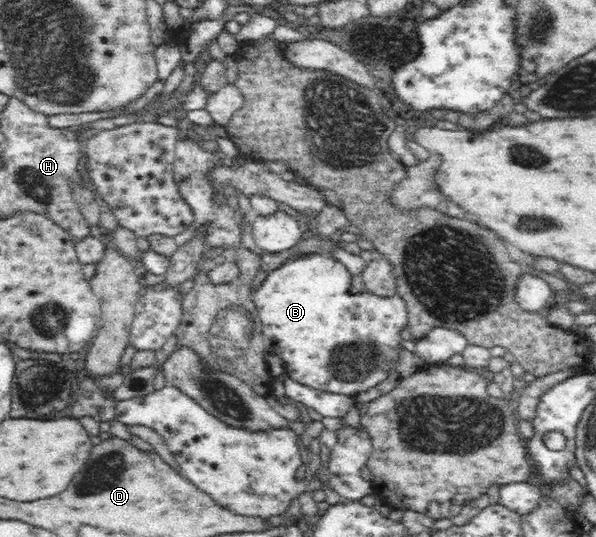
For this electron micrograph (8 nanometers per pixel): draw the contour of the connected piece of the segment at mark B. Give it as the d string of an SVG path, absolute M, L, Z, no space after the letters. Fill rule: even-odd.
M329 253L308 254L296 260L289 260L275 270L271 270L257 291L254 292L252 300L256 305L256 312L259 315L259 321L261 321L264 338L270 341L269 352L275 353L275 355L283 359L285 375L301 385L320 392L329 392L356 398L358 393L363 393L363 391L379 385L383 379L387 379L389 371L395 369L397 357L399 357L400 350L403 349L404 340L401 337L401 329L405 329L405 325L408 325L408 315L403 299L397 296L397 294L393 297L378 297L375 294L365 291L352 293L351 287L353 287L353 283L351 283L351 278L352 274L341 263L333 261Z

